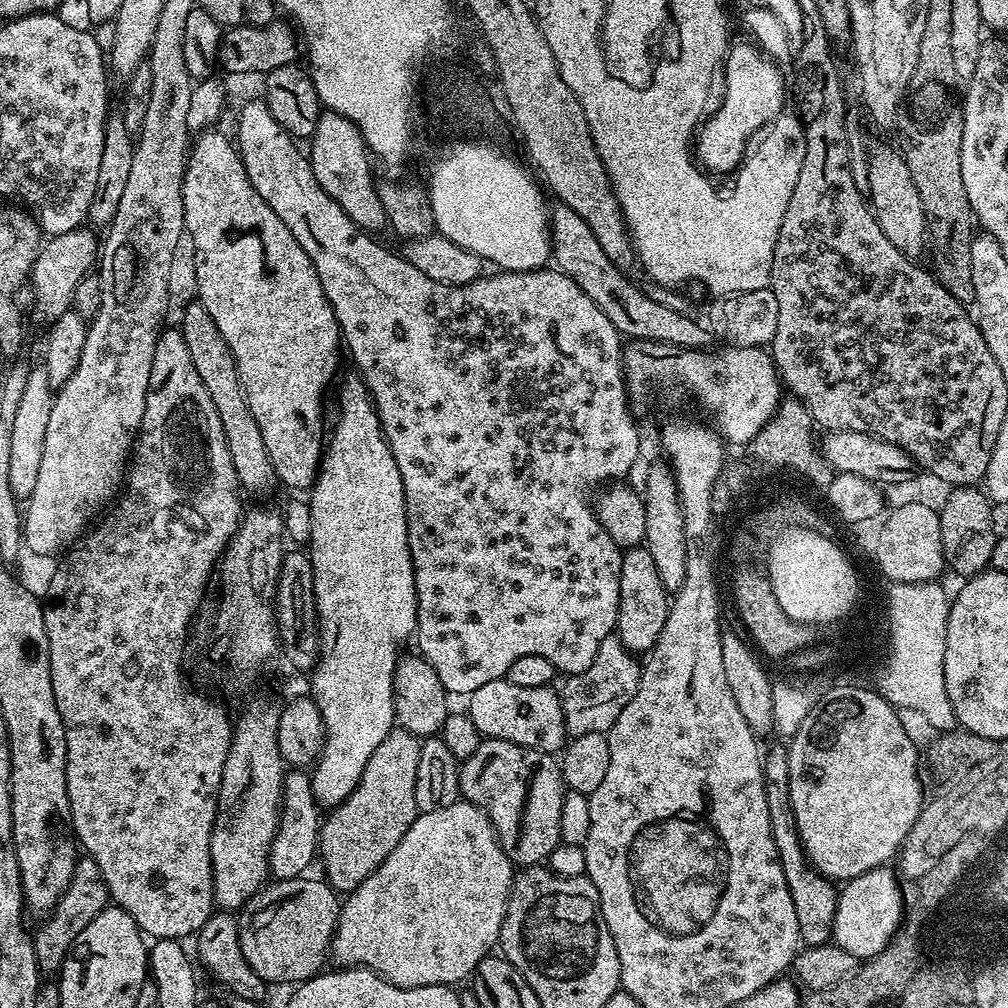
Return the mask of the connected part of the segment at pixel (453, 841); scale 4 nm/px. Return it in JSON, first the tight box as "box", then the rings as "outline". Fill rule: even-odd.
{"box":[330,799,514,988],"outline":[[[459,799],[454,806],[446,806],[443,810],[430,810],[417,815],[416,820],[402,834],[402,842],[386,854],[386,862],[366,878],[354,891],[347,893],[340,909],[340,917],[336,923],[336,932],[332,935],[332,947],[330,949],[331,959],[337,960],[340,966],[355,966],[358,968],[368,968],[375,972],[377,976],[384,977],[394,986],[399,988],[417,988],[418,986],[438,986],[446,984],[449,986],[459,985],[459,980],[471,977],[476,971],[478,962],[486,958],[499,945],[502,922],[506,918],[508,909],[508,899],[512,893],[512,881],[514,879],[514,865],[509,856],[504,853],[504,847],[500,845],[500,839],[496,837],[496,832],[492,829],[492,823],[488,816],[478,806],[474,806],[469,800]]]}

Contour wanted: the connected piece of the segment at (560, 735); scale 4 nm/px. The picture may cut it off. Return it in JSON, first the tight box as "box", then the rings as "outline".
{"box":[466,679,569,754],"outline":[[[508,679],[486,682],[466,697],[466,715],[472,719],[481,737],[521,744],[539,752],[556,754],[569,739],[564,725],[559,691],[552,686],[514,686]]]}

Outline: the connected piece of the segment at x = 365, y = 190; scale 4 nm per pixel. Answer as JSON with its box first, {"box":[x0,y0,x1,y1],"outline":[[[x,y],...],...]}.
{"box":[306,111,389,234],"outline":[[[321,111],[306,155],[314,170],[314,178],[318,178],[318,186],[322,186],[322,190],[326,190],[326,194],[330,194],[330,198],[334,198],[334,202],[346,210],[346,214],[359,228],[369,234],[380,234],[376,232],[389,227],[377,177],[372,177],[373,161],[370,159],[368,143],[350,118],[337,112]]]}

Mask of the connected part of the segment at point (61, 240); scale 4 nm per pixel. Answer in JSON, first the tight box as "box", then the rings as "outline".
{"box":[30,226,98,322],"outline":[[[81,226],[66,234],[53,236],[36,255],[30,280],[36,283],[36,300],[40,303],[40,316],[45,322],[56,320],[69,312],[78,282],[82,282],[82,278],[93,271],[98,260],[98,236],[96,240],[91,230],[91,227]]]}

